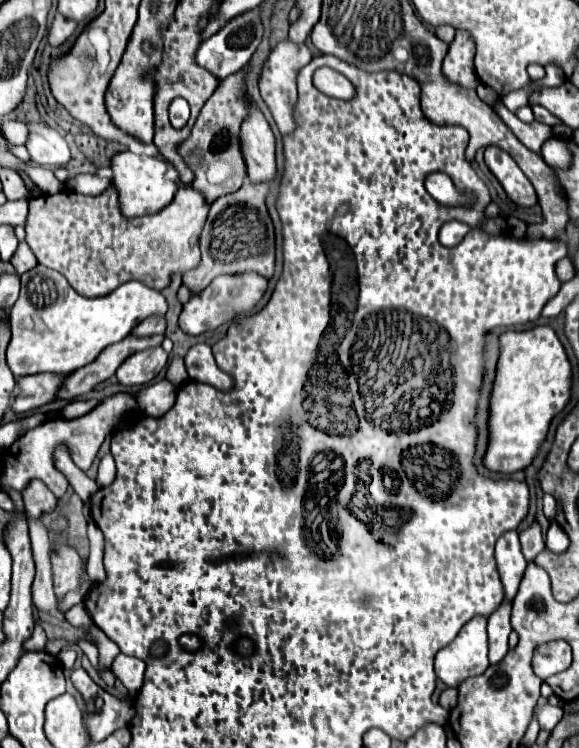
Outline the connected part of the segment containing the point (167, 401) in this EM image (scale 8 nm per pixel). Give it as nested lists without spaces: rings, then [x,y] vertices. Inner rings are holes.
[[[161,380],[157,384],[151,384],[147,388],[141,388],[135,396],[139,410],[147,416],[163,416],[175,400],[175,386],[167,380]]]

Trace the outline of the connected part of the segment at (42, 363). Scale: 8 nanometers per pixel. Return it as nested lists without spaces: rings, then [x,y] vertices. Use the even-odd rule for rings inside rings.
[[[37,264],[21,276],[21,294],[9,314],[13,336],[7,348],[7,364],[17,378],[39,372],[67,376],[91,364],[109,344],[129,336],[147,316],[165,312],[163,294],[141,282],[125,282],[107,296],[85,298],[69,286],[63,274]]]

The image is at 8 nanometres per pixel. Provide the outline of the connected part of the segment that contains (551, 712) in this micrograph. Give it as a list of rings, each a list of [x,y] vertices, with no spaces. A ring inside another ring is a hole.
[[[545,704],[537,710],[537,720],[539,720],[539,726],[543,730],[553,730],[553,726],[557,726],[557,722],[561,720],[563,716],[563,710],[559,706],[551,706],[551,704]]]

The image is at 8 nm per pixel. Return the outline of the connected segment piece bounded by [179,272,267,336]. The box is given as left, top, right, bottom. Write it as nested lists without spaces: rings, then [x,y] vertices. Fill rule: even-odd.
[[[245,272],[245,274],[233,274],[233,276],[217,276],[213,280],[213,284],[209,284],[209,288],[205,288],[205,292],[199,292],[197,296],[193,296],[185,306],[183,312],[179,316],[179,328],[185,334],[197,336],[201,332],[207,330],[215,330],[225,322],[231,322],[235,318],[243,318],[249,316],[251,310],[255,308],[255,304],[263,298],[267,290],[267,280],[263,276],[257,276],[253,272]]]

